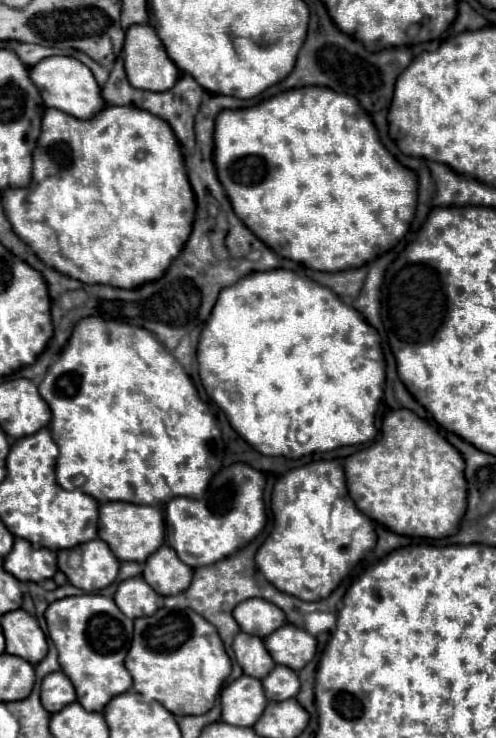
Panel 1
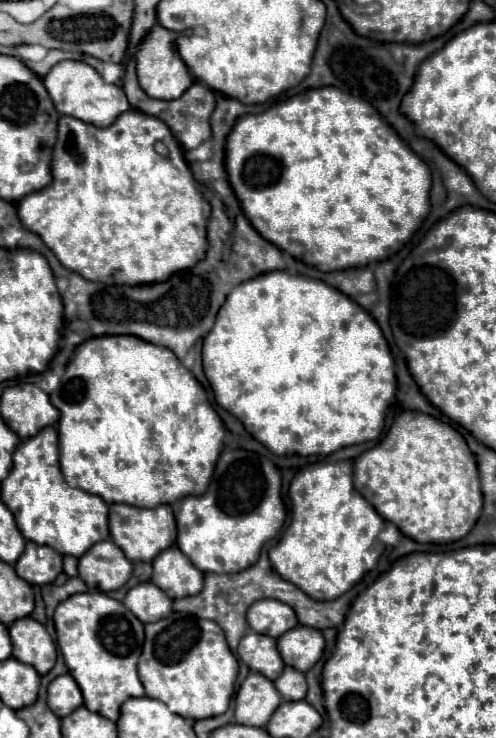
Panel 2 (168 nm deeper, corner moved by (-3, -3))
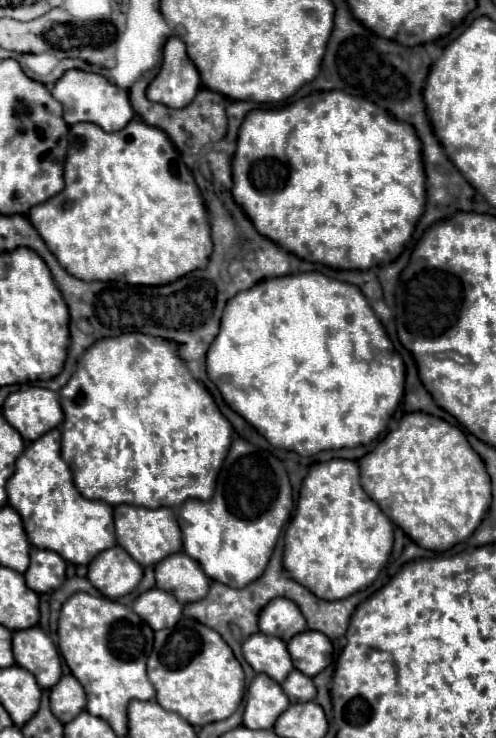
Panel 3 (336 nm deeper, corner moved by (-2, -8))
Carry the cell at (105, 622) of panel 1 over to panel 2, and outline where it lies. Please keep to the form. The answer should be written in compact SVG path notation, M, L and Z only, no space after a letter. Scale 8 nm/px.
M99 591L75 593L55 609L57 645L65 657L69 673L81 687L85 707L111 721L119 719L119 709L129 697L143 697L145 689L137 673L137 661L145 639L143 623L115 601Z

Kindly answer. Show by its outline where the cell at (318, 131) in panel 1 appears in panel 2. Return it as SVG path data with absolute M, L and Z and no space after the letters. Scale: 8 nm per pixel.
M319 87L309 89L305 93L299 93L297 97L291 97L287 101L281 101L267 111L259 115L245 115L237 119L233 131L227 137L227 157L225 167L229 173L229 183L247 215L251 225L259 231L259 235L271 243L275 243L281 251L293 255L295 259L317 267L319 271L339 271L339 269L351 269L351 267L367 267L373 261L383 261L397 253L411 235L419 229L421 221L429 213L429 189L431 189L431 173L427 163L397 135L397 131L369 105L367 101L361 101L359 97L353 97L349 93L343 93L341 89L333 87Z

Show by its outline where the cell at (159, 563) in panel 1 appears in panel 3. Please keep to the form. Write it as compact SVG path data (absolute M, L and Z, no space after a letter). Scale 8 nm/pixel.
M176 552L156 564L156 588L170 592L180 604L206 596L210 580L184 552Z

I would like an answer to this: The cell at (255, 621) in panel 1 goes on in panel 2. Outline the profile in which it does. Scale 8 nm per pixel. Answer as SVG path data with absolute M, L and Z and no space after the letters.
M265 599L265 601L253 603L247 611L247 621L257 633L263 633L275 639L299 625L293 609L279 599Z

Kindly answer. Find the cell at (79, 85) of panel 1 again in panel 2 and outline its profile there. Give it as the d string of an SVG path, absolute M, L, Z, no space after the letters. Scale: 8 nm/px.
M83 61L57 63L49 71L49 75L43 79L43 83L55 103L55 109L61 115L71 115L71 117L77 117L85 123L97 125L97 127L109 127L121 113L131 109L131 105L125 97L125 91L119 85L105 83L103 77L91 65L87 65Z

